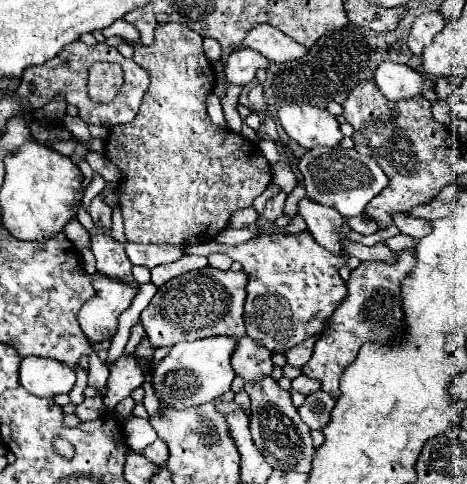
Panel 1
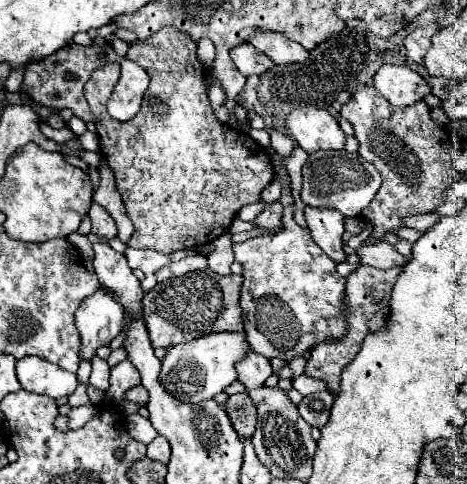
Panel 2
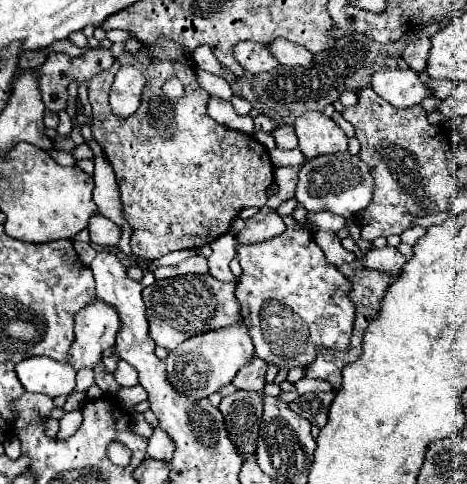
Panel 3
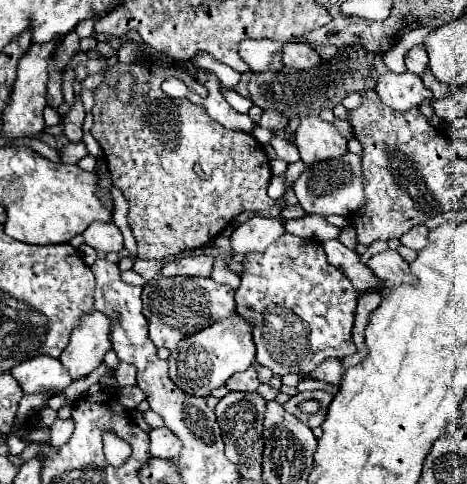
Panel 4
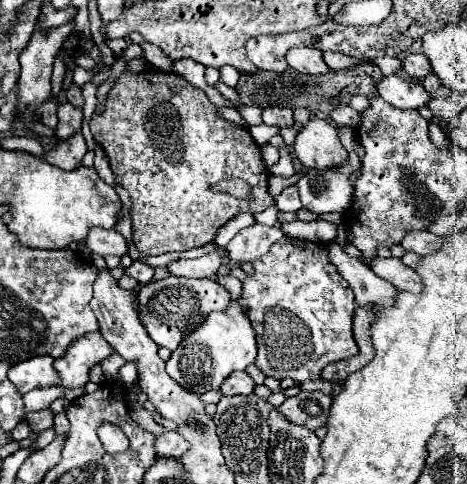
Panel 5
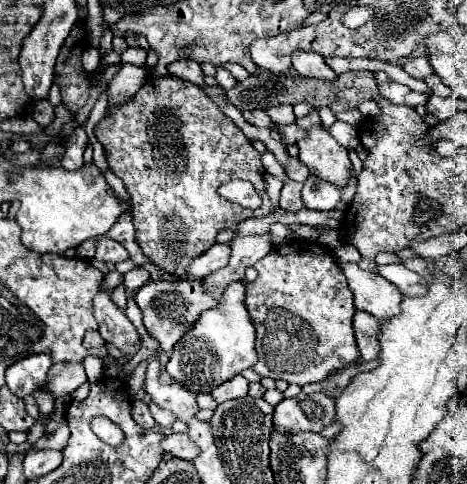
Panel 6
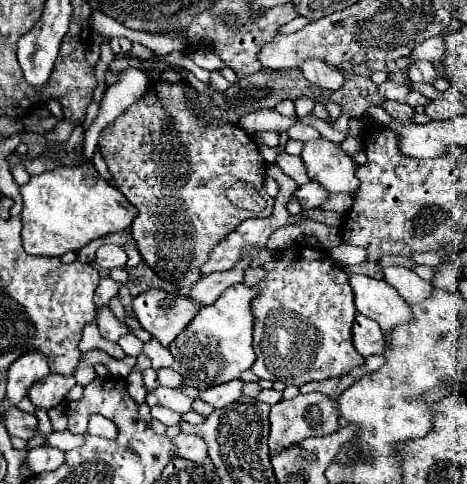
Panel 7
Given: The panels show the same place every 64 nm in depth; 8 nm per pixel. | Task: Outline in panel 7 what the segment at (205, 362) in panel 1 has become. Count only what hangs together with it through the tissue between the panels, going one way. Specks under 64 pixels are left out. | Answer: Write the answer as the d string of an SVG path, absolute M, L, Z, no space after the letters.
M234 284L232 288L224 290L214 304L204 306L196 314L196 320L192 320L192 324L188 324L188 328L184 328L184 332L178 336L176 344L168 348L174 356L174 364L170 368L182 376L184 386L204 392L212 386L240 378L244 370L252 368L256 360L252 348L252 296L256 296L256 290L244 284Z

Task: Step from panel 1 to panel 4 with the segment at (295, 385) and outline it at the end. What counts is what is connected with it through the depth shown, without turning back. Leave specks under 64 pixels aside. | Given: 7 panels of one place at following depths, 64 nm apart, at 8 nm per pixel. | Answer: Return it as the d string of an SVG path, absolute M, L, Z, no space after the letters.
M302 378L296 388L298 388L298 392L304 392L304 390L326 390L326 392L332 392L332 394L338 392L338 386L332 386L328 382L314 380L314 378Z

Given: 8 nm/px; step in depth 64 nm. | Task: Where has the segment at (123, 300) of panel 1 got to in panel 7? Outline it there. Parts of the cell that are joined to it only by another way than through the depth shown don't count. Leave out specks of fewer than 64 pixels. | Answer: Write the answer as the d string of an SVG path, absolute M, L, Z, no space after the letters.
M50 372L46 380L40 380L40 384L32 386L32 392L28 392L28 396L36 404L36 408L54 408L64 400L64 396L72 390L74 384L76 384L74 374L64 376Z

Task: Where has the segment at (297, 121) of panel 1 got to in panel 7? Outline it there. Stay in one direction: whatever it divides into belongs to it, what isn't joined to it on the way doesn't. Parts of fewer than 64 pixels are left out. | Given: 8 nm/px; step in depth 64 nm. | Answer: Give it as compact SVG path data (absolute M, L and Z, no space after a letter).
M316 138L312 142L304 142L302 160L306 164L308 176L332 194L336 192L356 192L360 186L356 178L356 164L348 154L340 148L340 144L330 142L328 138Z

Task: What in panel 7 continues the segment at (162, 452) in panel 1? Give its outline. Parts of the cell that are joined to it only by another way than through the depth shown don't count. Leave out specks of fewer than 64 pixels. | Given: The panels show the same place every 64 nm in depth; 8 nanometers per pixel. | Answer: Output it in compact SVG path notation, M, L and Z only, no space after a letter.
M180 432L176 438L172 438L172 444L176 448L176 456L192 460L192 462L200 462L200 460L204 460L208 456L206 442L196 434Z

